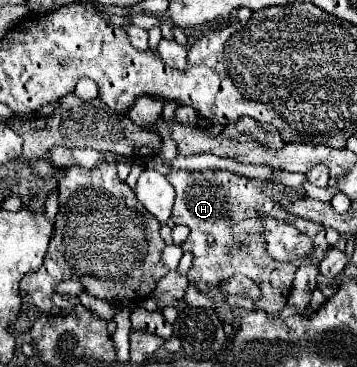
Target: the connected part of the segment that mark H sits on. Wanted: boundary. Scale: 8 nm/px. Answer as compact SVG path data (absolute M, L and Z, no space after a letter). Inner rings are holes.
M170 170L166 178L176 190L172 222L186 224L190 228L190 236L186 238L182 248L194 254L194 264L186 276L188 280L196 282L200 292L204 292L208 284L218 284L222 280L228 280L234 274L244 274L260 288L262 296L258 300L238 296L238 300L228 300L232 306L240 306L246 310L264 310L268 314L278 314L284 308L292 288L294 272L302 264L302 260L296 260L292 264L280 264L266 254L264 242L262 238L258 238L258 228L256 228L256 222L260 216L272 216L272 218L284 220L296 226L308 238L312 238L314 240L314 252L310 256L312 260L320 262L328 250L328 242L324 238L324 226L286 212L272 196L268 196L262 190L258 180L250 180L226 170L214 170L214 172L212 170L204 170L204 172ZM208 236L212 236L214 242L208 242L206 240Z

